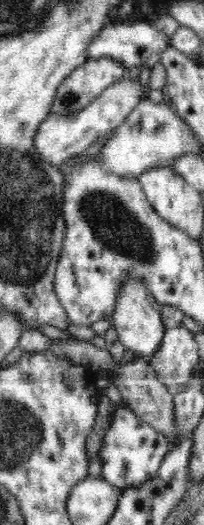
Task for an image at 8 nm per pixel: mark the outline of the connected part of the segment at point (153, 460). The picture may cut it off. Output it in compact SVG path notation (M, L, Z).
M121 402L119 408L115 410L111 427L107 429L98 453L101 460L100 476L121 491L139 486L155 475L163 458L172 448L167 438L145 424L145 421L142 421L141 417L138 417L127 404Z

